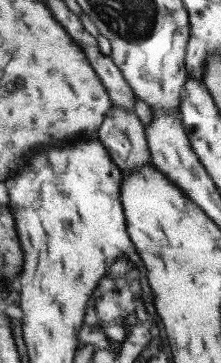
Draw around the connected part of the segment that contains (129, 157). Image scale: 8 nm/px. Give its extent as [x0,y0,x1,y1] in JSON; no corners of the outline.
[100,105,150,172]

